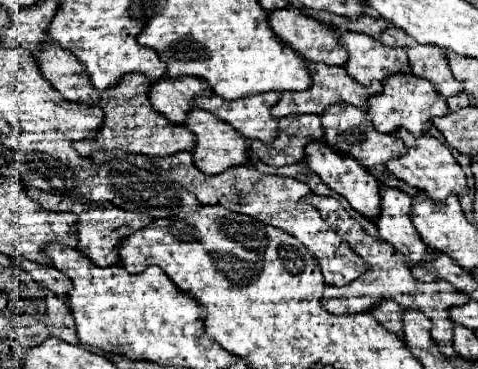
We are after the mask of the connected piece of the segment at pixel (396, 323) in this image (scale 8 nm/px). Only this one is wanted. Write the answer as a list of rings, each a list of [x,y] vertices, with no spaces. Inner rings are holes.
[[[385,300],[379,306],[375,306],[371,310],[371,314],[379,320],[379,324],[383,324],[383,328],[387,328],[393,334],[399,334],[403,338],[403,308],[397,302]]]

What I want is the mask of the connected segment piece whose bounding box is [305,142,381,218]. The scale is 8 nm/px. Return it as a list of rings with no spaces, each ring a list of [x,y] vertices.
[[[311,142],[307,146],[307,160],[305,162],[331,190],[335,190],[339,196],[343,196],[355,212],[359,212],[365,218],[377,218],[379,216],[379,212],[381,212],[381,196],[379,196],[381,186],[369,174],[369,170],[363,168],[357,160],[337,154],[333,148],[329,148],[323,142]]]

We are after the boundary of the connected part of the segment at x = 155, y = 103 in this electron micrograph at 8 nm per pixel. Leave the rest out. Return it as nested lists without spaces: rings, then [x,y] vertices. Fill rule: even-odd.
[[[183,76],[183,78],[163,78],[151,86],[151,106],[167,116],[173,124],[183,124],[187,114],[193,110],[195,96],[213,94],[209,84],[203,78]]]

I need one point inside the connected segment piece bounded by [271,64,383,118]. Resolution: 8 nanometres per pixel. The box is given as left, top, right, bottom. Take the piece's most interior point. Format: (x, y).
(332, 85)

